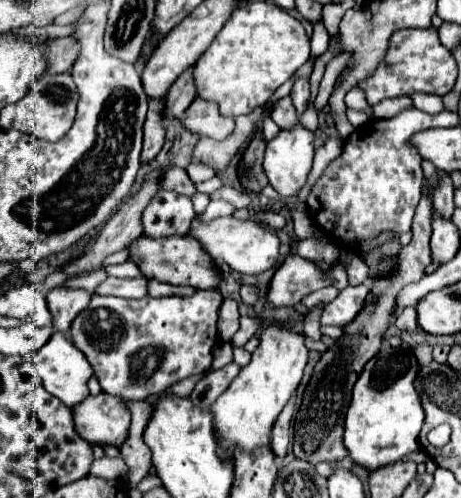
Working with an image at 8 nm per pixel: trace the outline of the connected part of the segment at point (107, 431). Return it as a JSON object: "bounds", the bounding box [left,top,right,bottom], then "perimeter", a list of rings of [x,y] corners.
{"bounds":[73,393,131,445],"perimeter":[[[109,393],[89,395],[73,407],[77,433],[89,443],[121,445],[127,437],[131,411],[121,397]]]}

